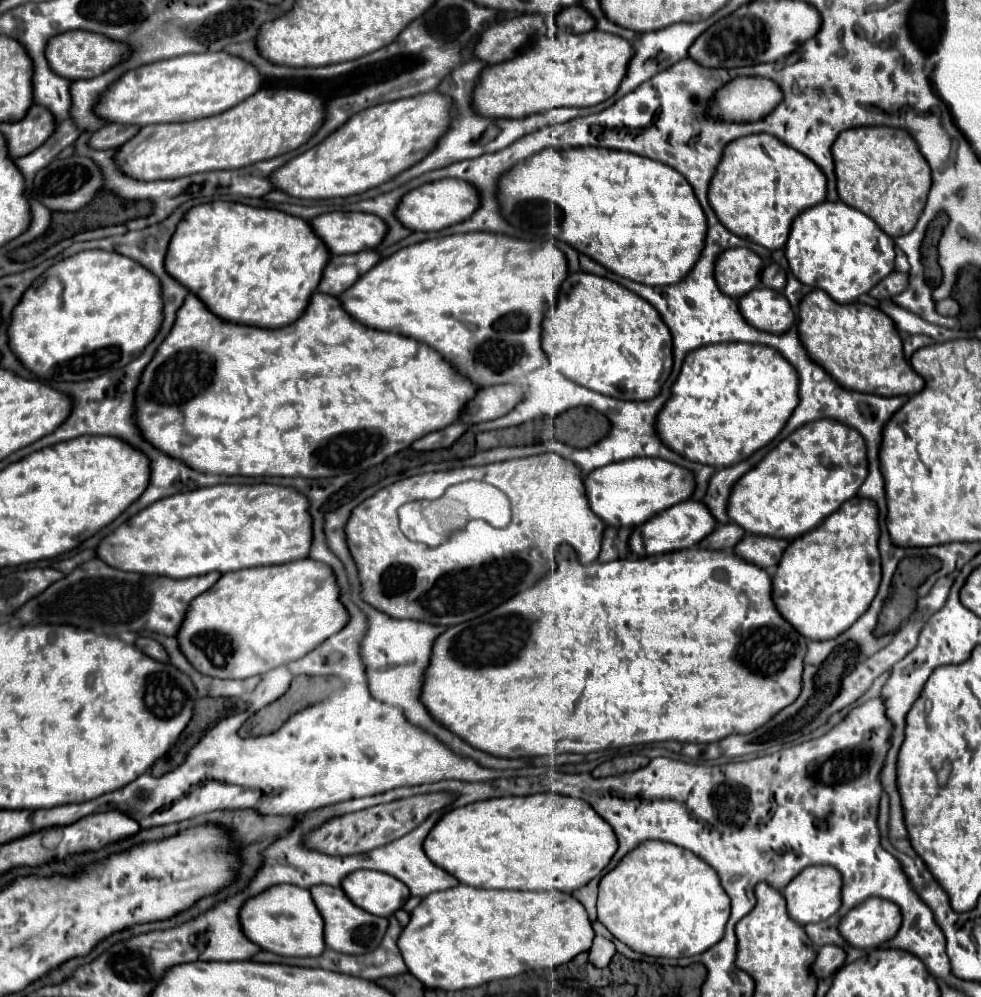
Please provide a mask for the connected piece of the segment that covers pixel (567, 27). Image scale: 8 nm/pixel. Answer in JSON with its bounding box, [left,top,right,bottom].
[554,5,594,33]

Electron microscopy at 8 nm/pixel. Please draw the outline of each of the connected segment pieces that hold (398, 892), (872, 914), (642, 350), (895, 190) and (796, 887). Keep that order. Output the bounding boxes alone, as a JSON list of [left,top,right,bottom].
[[342,871,410,917],[838,897,902,949],[542,273,672,401],[832,127,930,239],[784,865,842,925]]

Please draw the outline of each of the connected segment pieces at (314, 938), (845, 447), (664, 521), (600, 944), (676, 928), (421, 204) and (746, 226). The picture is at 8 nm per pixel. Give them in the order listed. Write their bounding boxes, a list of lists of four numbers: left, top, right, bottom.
[[238,883,326,957],[728,419,868,541],[628,499,716,557],[588,937,616,967],[598,840,730,957],[394,179,478,231],[708,133,826,251]]

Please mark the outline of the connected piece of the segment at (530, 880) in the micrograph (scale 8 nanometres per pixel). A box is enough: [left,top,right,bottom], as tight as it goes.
[424,793,616,893]

